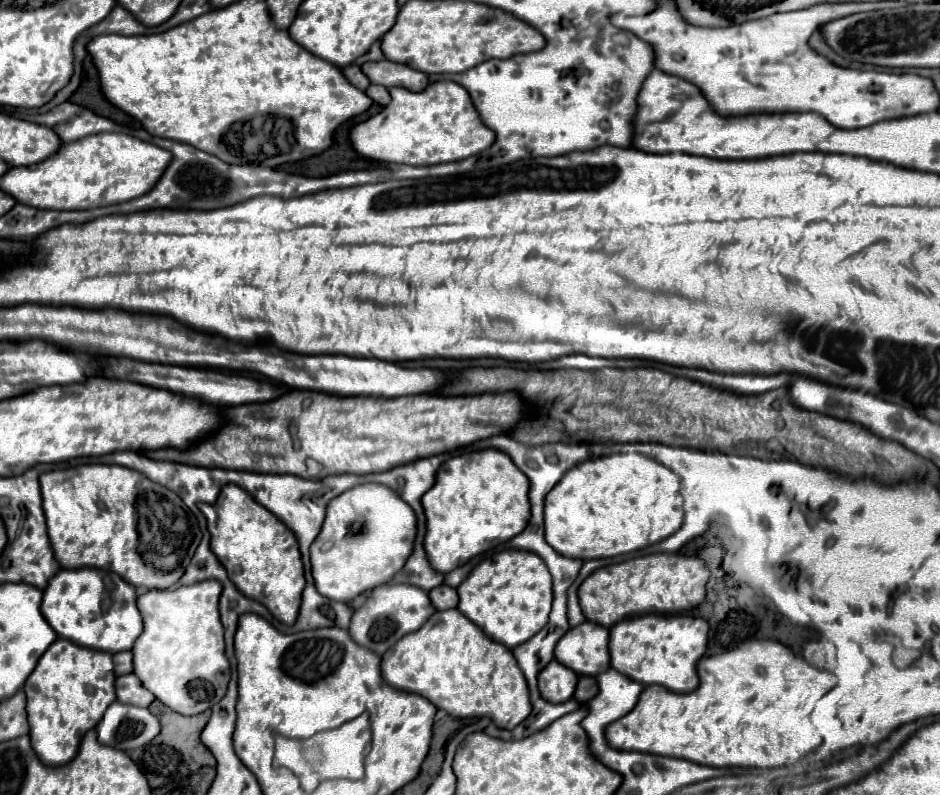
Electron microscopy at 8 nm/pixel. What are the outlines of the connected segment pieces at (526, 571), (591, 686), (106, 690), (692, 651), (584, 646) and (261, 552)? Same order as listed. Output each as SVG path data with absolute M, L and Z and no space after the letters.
M508 549L484 559L458 587L458 597L458 611L484 629L490 639L514 649L534 637L548 623L552 577L536 553Z
M578 677L578 685L576 685L576 693L574 693L574 699L578 703L584 705L596 693L598 693L598 685L596 685L596 679L594 677Z
M56 639L46 649L46 653L40 657L32 675L26 679L24 691L26 691L26 699L28 699L26 713L28 713L28 723L30 723L28 735L32 741L32 749L36 751L40 761L44 761L46 765L64 765L76 755L84 733L94 729L96 723L102 719L106 707L112 701L116 701L112 655L104 653L104 651L80 647L68 639Z
M638 615L610 627L612 667L642 685L662 685L676 693L698 687L696 663L708 643L708 621L690 615Z
M584 621L568 629L556 643L554 657L578 675L598 675L610 667L608 655L608 629Z
M224 485L216 503L200 503L212 535L210 549L228 571L232 583L246 597L262 603L278 621L294 625L300 607L300 595L306 585L298 541L292 531L280 523L268 509L258 505L238 485Z

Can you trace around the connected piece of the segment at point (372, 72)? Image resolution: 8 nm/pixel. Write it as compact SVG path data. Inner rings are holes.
M388 59L382 61L368 61L362 65L364 75L384 87L404 87L410 91L422 91L428 85L428 75L410 69L402 63L392 63Z

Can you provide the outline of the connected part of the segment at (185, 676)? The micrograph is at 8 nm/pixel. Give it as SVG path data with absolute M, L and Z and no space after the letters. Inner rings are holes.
M214 579L172 591L148 591L138 597L138 609L144 619L144 631L132 647L134 675L166 707L180 715L198 715L210 709L226 695L230 681L230 663L224 655L224 629L218 615L218 597L222 585ZM192 679L206 679L214 687L210 703L194 701L186 685Z

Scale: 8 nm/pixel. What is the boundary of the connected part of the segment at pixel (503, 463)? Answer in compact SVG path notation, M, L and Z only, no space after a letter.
M498 449L472 451L450 457L440 465L436 481L424 493L426 513L426 557L438 573L450 573L472 557L510 541L530 521L528 477Z

